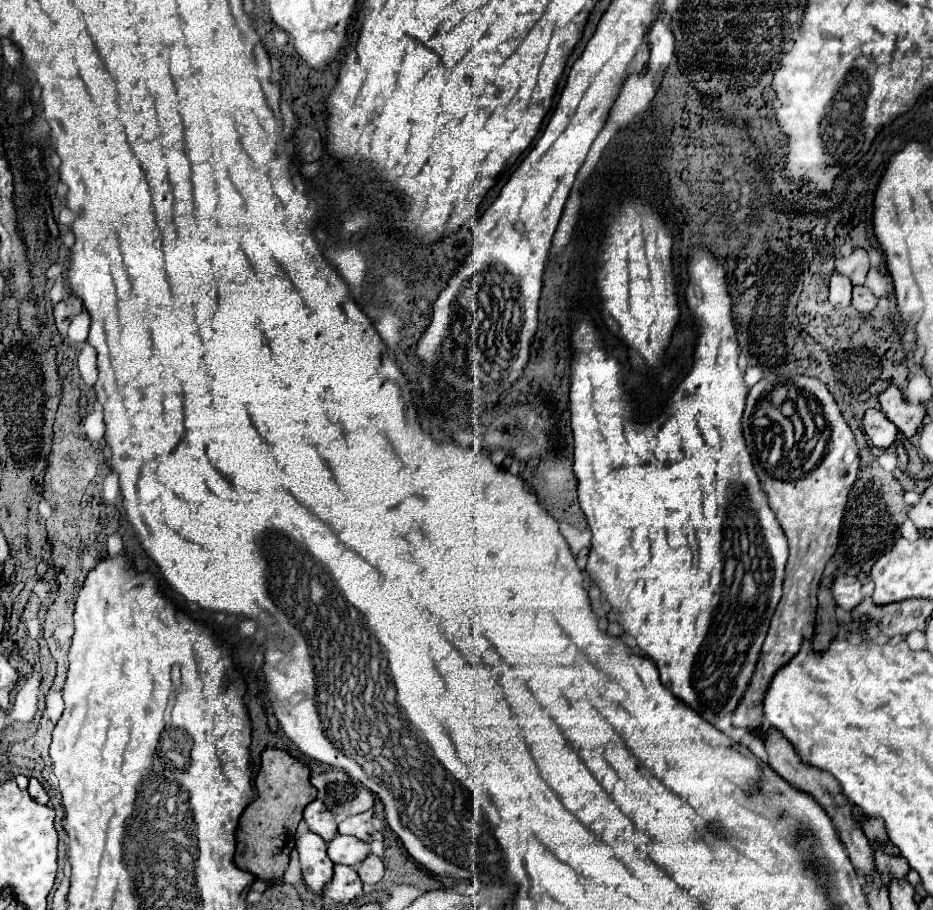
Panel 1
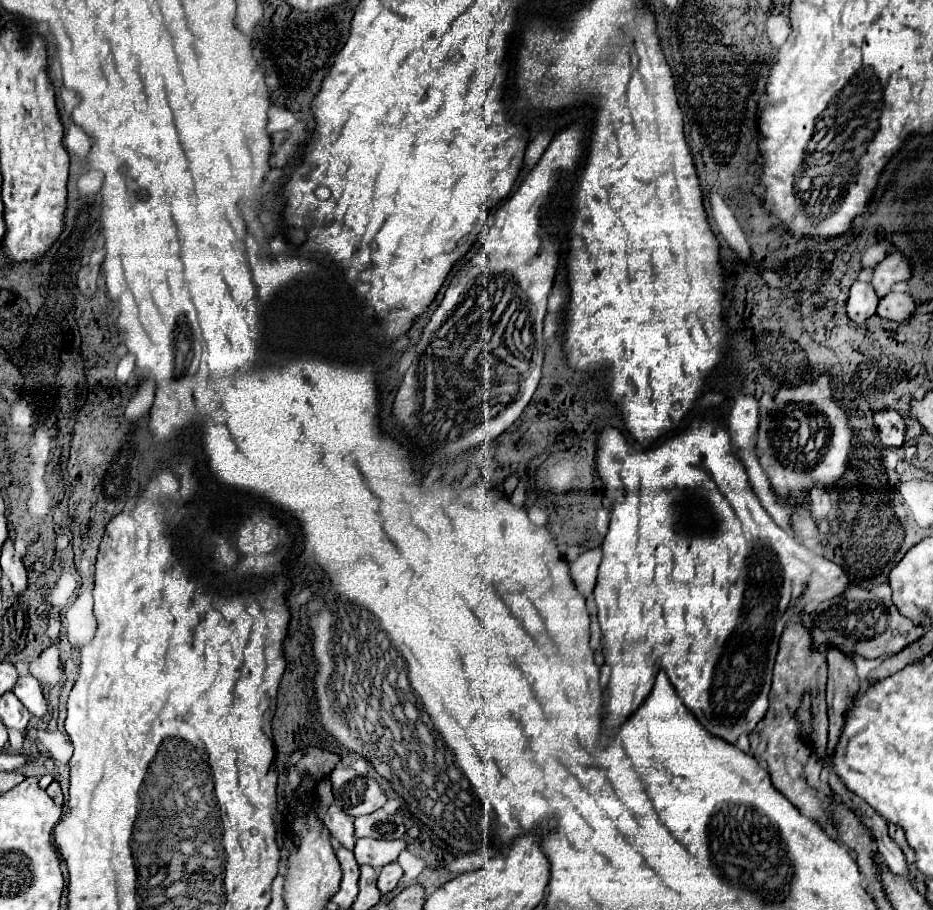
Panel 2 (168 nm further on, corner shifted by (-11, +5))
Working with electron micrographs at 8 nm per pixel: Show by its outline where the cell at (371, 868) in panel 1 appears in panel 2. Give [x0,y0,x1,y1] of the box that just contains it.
[377,862,403,894]

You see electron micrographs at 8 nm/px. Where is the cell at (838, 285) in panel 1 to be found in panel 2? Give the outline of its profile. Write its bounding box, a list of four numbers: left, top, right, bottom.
[847,280,879,324]

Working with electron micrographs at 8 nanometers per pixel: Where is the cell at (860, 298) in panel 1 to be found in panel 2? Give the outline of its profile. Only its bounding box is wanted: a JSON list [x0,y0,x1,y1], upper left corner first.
[877,292,915,322]

